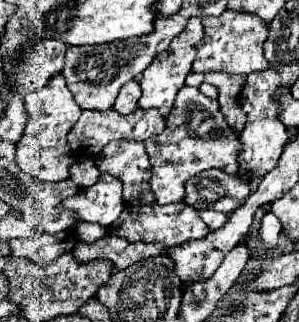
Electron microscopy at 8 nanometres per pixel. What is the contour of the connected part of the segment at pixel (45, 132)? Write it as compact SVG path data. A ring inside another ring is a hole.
M54 76L44 88L38 92L24 96L24 106L28 114L26 130L16 144L16 164L22 172L40 178L44 182L60 182L70 176L70 166L76 162L76 158L70 152L70 146L66 142L68 132L80 118L80 108L72 98L72 92L66 88L64 76Z

